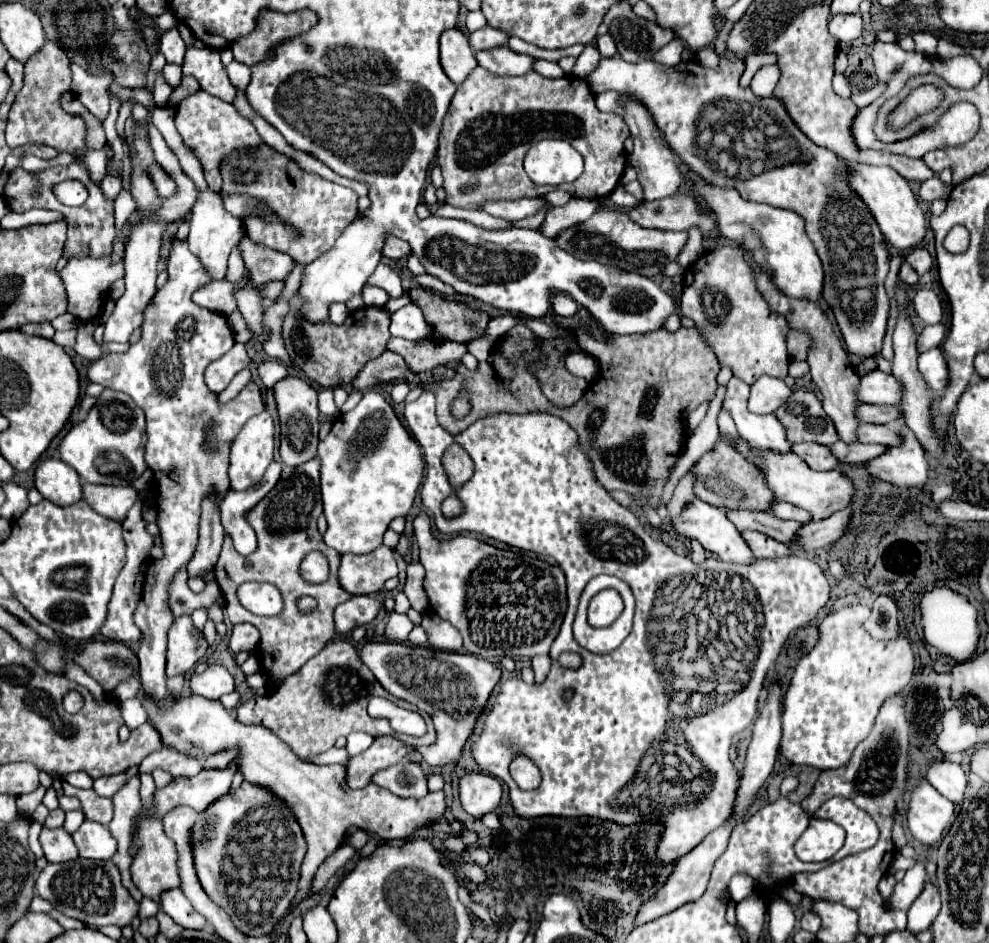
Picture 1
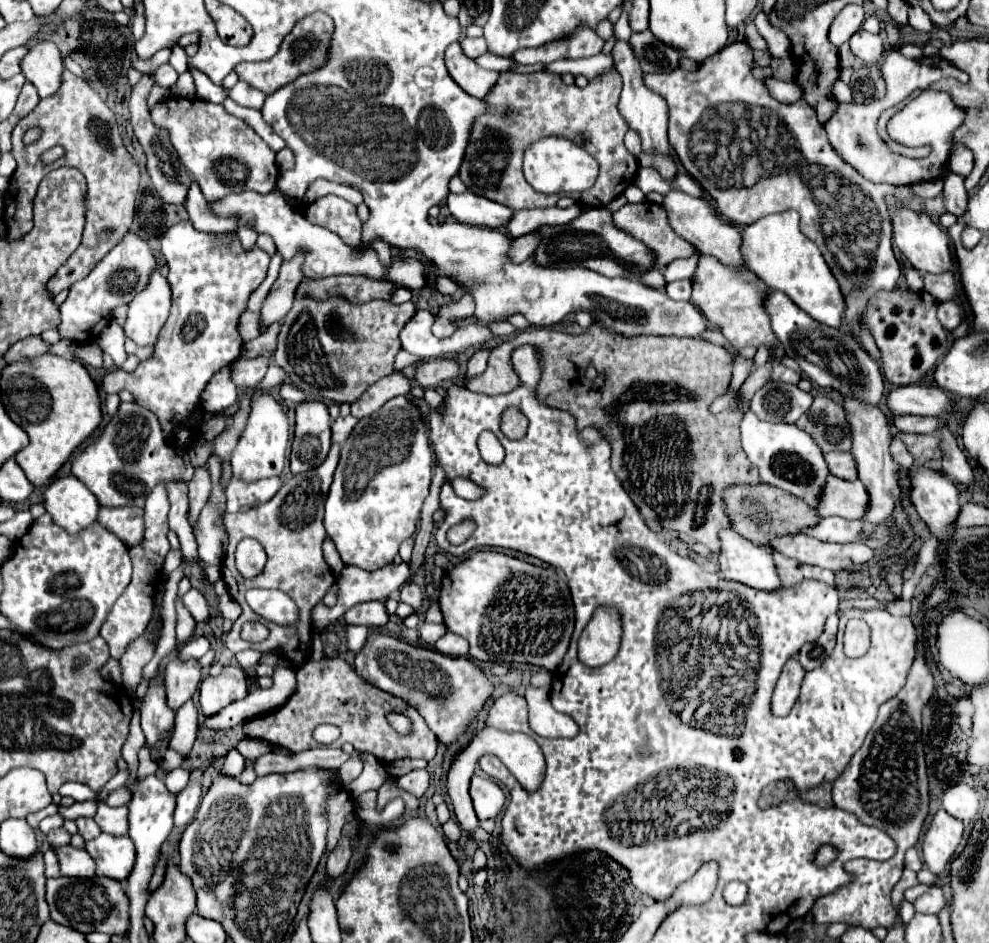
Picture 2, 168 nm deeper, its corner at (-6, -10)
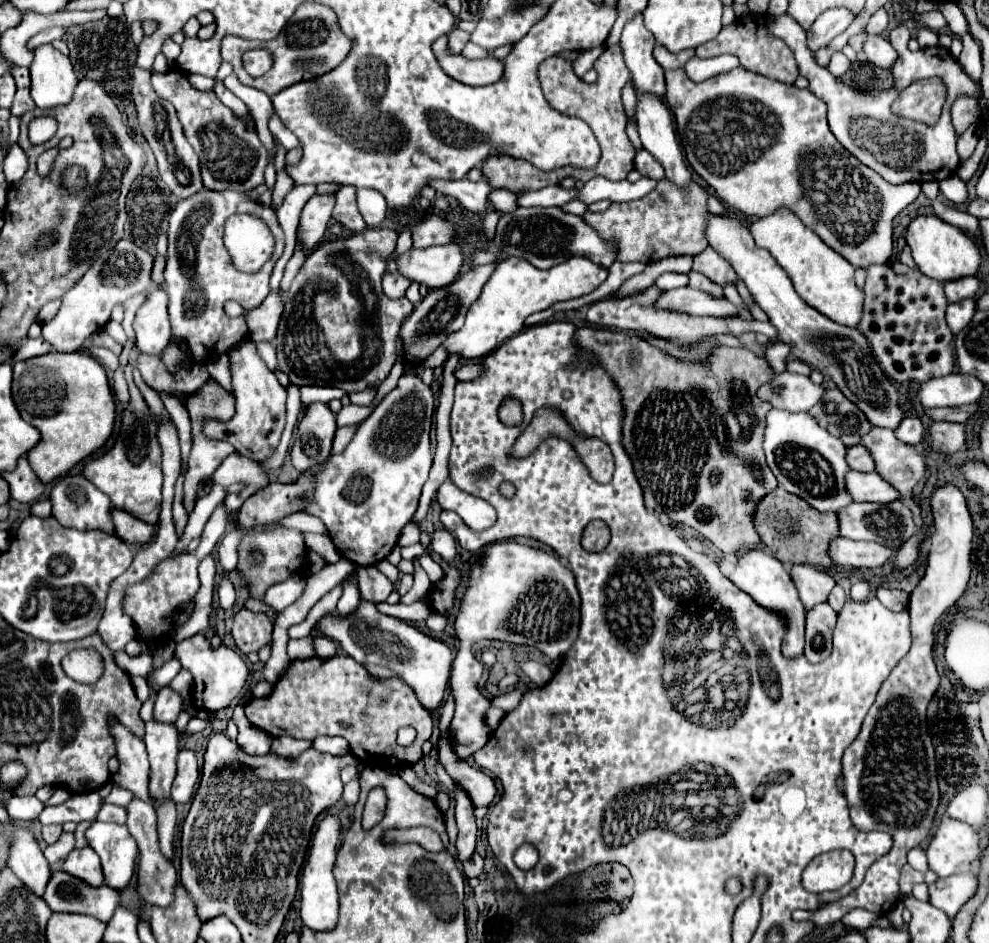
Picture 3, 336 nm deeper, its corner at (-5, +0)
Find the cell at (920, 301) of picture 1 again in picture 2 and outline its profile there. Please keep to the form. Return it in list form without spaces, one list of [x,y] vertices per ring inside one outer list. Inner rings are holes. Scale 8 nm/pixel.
[[[946,301],[938,305],[938,321],[942,323],[944,329],[952,331],[954,327],[958,327],[962,323],[962,311],[954,301]]]

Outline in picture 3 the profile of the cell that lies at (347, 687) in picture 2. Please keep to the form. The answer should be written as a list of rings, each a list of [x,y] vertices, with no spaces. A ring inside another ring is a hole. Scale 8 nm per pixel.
[[[347,655],[291,661],[273,691],[263,699],[249,701],[245,713],[255,727],[273,737],[289,735],[297,739],[315,739],[317,735],[341,735],[349,741],[351,753],[363,765],[381,765],[381,769],[395,769],[403,763],[415,765],[423,757],[423,743],[433,733],[431,713],[419,703],[417,695],[403,679],[375,679],[361,663]],[[341,721],[351,723],[351,727],[341,727]],[[403,725],[417,729],[417,739],[409,747],[397,745],[397,731]]]

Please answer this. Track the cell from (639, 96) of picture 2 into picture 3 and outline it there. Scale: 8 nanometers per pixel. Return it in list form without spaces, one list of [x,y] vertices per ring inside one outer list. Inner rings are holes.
[[[637,13],[631,21],[625,23],[621,33],[621,47],[625,63],[631,71],[637,93],[657,93],[665,95],[665,77],[661,65],[653,57],[655,47],[653,33],[643,25],[643,15]]]

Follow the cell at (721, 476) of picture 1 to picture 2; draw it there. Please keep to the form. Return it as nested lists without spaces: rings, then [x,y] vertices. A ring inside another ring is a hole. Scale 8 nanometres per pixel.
[[[768,483],[756,485],[732,485],[722,495],[726,503],[726,515],[730,519],[732,529],[736,529],[742,537],[750,539],[758,545],[768,545],[770,539],[788,533],[800,533],[802,529],[818,523],[818,515],[812,507],[808,507],[802,499],[796,499],[790,491],[782,491]]]

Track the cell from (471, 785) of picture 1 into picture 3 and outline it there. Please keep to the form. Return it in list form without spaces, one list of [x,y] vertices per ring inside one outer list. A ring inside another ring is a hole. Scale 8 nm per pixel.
[[[449,729],[439,737],[439,763],[445,767],[449,777],[459,785],[471,799],[475,807],[489,807],[497,789],[489,775],[485,775],[481,769],[471,767],[467,761],[461,761],[451,747]]]

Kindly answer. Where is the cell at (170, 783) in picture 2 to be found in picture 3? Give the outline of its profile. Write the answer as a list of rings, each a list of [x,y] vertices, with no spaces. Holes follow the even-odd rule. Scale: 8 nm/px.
[[[163,801],[161,805],[155,805],[157,809],[157,831],[159,831],[159,845],[161,853],[167,861],[173,861],[173,831],[175,831],[175,803]]]

